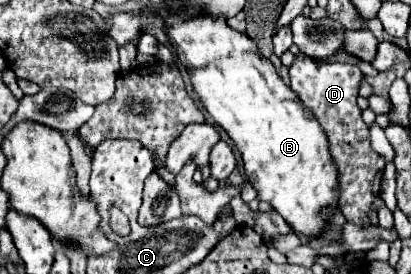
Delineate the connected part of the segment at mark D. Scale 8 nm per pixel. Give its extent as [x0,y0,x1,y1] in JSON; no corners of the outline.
[290,55,386,227]

